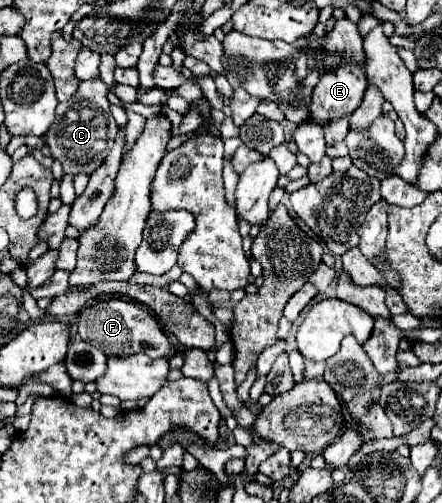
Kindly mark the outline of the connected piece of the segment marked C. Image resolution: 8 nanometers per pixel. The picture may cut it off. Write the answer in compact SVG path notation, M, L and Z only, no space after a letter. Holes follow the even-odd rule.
M94 79L94 81L80 83L78 95L76 95L76 97L80 97L78 101L82 101L80 105L58 103L58 111L56 111L58 119L44 135L44 141L52 151L52 159L62 163L66 175L72 175L72 177L76 177L80 173L90 175L106 161L106 155L110 153L114 139L116 139L116 131L118 131L118 125L108 111L110 103L108 103L106 95L108 95L108 89L102 83L102 79ZM84 107L90 111L84 111ZM70 109L76 109L76 111L70 111Z

